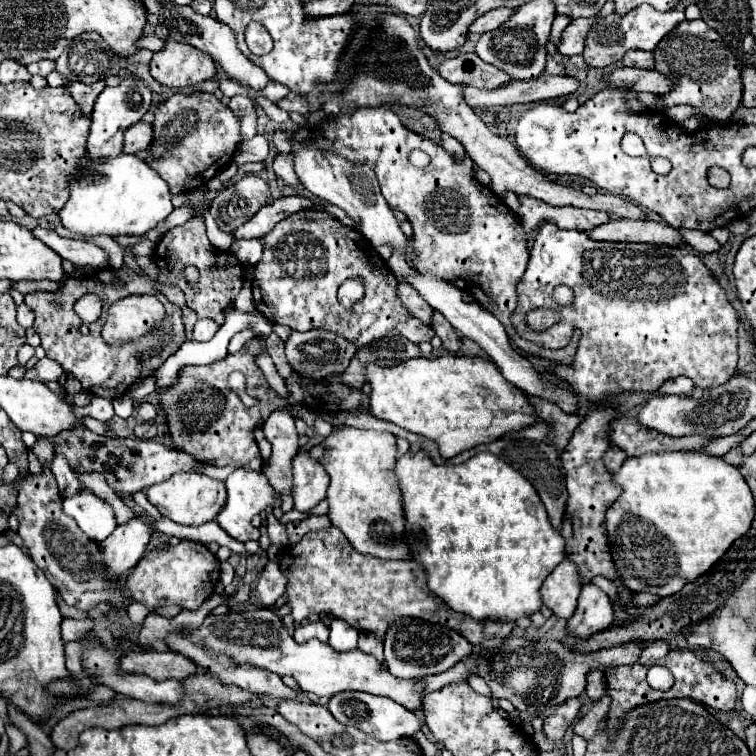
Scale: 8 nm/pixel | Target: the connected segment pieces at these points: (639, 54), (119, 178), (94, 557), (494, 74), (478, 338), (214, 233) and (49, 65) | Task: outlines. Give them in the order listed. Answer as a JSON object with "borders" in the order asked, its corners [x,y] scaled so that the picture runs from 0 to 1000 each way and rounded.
{"borders":[[[[829,66],[827,74],[821,77],[827,87],[840,87],[840,90],[864,90],[864,69],[853,66]]],[[[160,204],[155,209],[142,209],[134,214],[120,212],[120,206],[110,206],[104,212],[104,222],[97,235],[91,235],[91,262],[89,270],[75,280],[81,296],[112,315],[123,312],[189,312],[229,280],[226,254],[218,238],[205,230],[192,212],[171,204]]],[[[57,622],[54,630],[41,630],[38,624],[25,635],[25,664],[20,680],[25,683],[25,709],[38,725],[46,746],[60,757],[62,767],[78,780],[86,799],[104,807],[120,807],[131,796],[144,796],[152,804],[160,802],[165,788],[152,783],[152,770],[142,765],[136,741],[131,735],[131,722],[118,714],[99,693],[97,685],[81,677],[81,653],[67,622]]],[[[607,71],[602,77],[589,77],[578,85],[581,101],[591,108],[620,111],[631,116],[660,116],[673,108],[673,101],[660,90],[639,82],[631,71]]],[[[563,360],[561,362],[549,362],[544,368],[528,368],[528,370],[536,370],[541,376],[549,378],[549,384],[562,394],[562,399],[573,407],[573,410],[581,410],[602,437],[607,437],[615,447],[623,447],[626,452],[631,452],[644,468],[647,474],[657,481],[657,487],[663,489],[663,495],[668,497],[671,505],[676,505],[679,511],[705,521],[705,524],[713,524],[713,526],[721,526],[726,532],[734,532],[742,537],[745,545],[761,545],[763,542],[763,526],[755,521],[755,519],[747,519],[747,516],[739,516],[739,513],[731,513],[726,511],[724,505],[718,505],[718,500],[708,492],[708,487],[702,484],[702,479],[689,471],[687,466],[681,466],[673,455],[673,447],[668,442],[668,434],[665,429],[647,413],[642,410],[634,399],[612,399],[611,385],[595,373],[583,370],[581,365],[573,365],[573,362]]],[[[272,282],[269,288],[272,298],[274,313],[279,323],[287,331],[300,332],[308,321],[310,315],[303,308],[292,306],[278,282]]],[[[52,79],[52,82],[44,82],[36,87],[36,95],[38,98],[52,98],[52,101],[65,101],[73,90],[73,82],[70,79]]]]}

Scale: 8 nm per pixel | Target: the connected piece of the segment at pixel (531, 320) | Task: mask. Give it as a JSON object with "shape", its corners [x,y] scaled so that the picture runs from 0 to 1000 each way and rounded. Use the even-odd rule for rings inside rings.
{"shape":[[[718,407],[705,410],[705,413],[697,415],[697,429],[700,429],[702,434],[708,434],[708,437],[721,437],[721,434],[726,434],[731,426],[737,426],[737,423],[739,423],[739,418],[737,418],[734,413],[718,410]]]}

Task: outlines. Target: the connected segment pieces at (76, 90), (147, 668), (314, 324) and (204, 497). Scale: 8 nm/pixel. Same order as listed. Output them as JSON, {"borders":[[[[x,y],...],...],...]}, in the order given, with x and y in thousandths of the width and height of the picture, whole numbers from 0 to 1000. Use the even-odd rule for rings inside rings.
{"borders":[[[[131,106],[126,111],[107,111],[107,108],[94,108],[91,114],[86,114],[89,122],[97,127],[97,132],[104,138],[110,153],[120,153],[120,146],[123,146],[123,138],[128,132],[128,127],[134,124],[134,119],[139,116],[139,108]]],[[[184,860],[168,862],[157,870],[157,884],[165,892],[189,892],[202,899],[245,899],[247,894],[261,889],[261,881],[253,870],[245,870],[234,862],[205,862],[205,860]]],[[[401,278],[364,296],[356,310],[345,315],[348,341],[335,352],[335,399],[356,426],[377,429],[393,439],[427,434],[446,439],[470,458],[483,458],[509,444],[533,444],[549,455],[575,444],[570,431],[557,429],[530,405],[522,389],[525,368],[470,302],[451,296],[427,278]],[[464,365],[480,368],[483,394],[459,410],[446,399],[446,378]]],[[[234,624],[231,630],[194,646],[192,653],[197,664],[213,677],[213,683],[242,696],[266,696],[271,690],[284,688],[284,683],[290,680],[298,664],[298,640],[292,635],[282,635],[261,624]]]]}

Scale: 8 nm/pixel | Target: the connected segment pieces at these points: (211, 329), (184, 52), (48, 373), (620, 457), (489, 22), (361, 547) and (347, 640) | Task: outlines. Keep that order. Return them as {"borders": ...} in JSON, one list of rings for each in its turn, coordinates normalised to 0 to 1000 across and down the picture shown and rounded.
{"borders":[[[[266,421],[266,423],[261,423],[261,429],[258,429],[258,434],[255,434],[255,447],[258,450],[279,450],[282,447],[282,442],[287,439],[287,429],[284,429],[284,423],[279,423],[279,421]]],[[[224,50],[218,56],[218,63],[213,69],[205,69],[200,77],[200,101],[224,116],[245,116],[245,114],[255,114],[261,108],[276,106],[284,98],[284,93],[287,93],[287,87],[279,79],[279,74],[274,74],[271,69],[266,69],[250,58],[231,56],[229,50]]],[[[57,474],[46,481],[46,492],[49,492],[49,503],[54,505],[65,505],[65,503],[75,503],[81,497],[81,484],[65,474]]],[[[806,593],[806,595],[800,598],[800,603],[798,603],[798,611],[800,611],[800,619],[803,619],[806,624],[813,624],[813,622],[824,614],[827,606],[829,606],[829,601],[827,601],[821,593]]],[[[655,11],[655,13],[649,13],[649,16],[642,16],[639,21],[634,21],[634,24],[628,24],[628,26],[623,29],[620,45],[649,42],[649,40],[660,37],[676,19],[679,19],[676,11]]],[[[451,563],[440,569],[427,582],[427,603],[422,614],[435,627],[435,688],[446,696],[456,712],[478,733],[491,733],[501,738],[538,741],[541,728],[530,712],[533,704],[533,675],[530,675],[530,648],[520,627],[525,595],[522,577],[517,571],[475,569],[467,563]]],[[[440,820],[438,823],[438,839],[435,839],[435,854],[443,862],[464,862],[472,857],[475,836],[464,831],[456,820]]]]}

